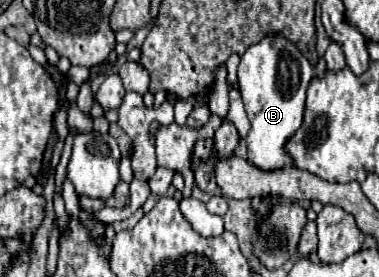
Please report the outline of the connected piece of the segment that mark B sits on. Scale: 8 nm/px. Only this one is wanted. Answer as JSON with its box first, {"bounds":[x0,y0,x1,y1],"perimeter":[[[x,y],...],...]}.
{"bounds":[238,36,314,170],"perimeter":[[[268,36],[264,38],[264,42],[250,46],[242,56],[238,66],[238,84],[246,114],[252,124],[246,136],[248,162],[252,162],[256,168],[280,170],[292,164],[292,158],[284,150],[284,144],[302,124],[304,98],[314,76],[314,66],[310,66],[302,52],[284,36]]]}

